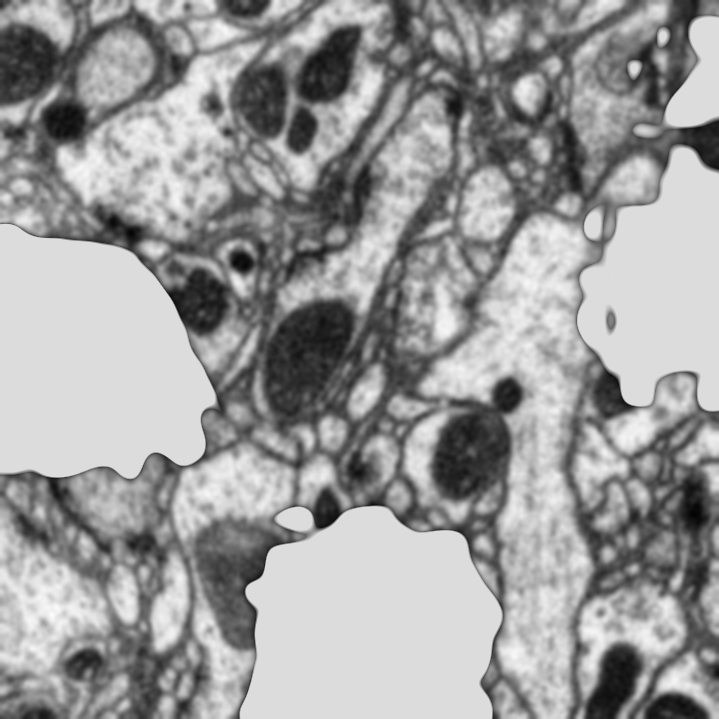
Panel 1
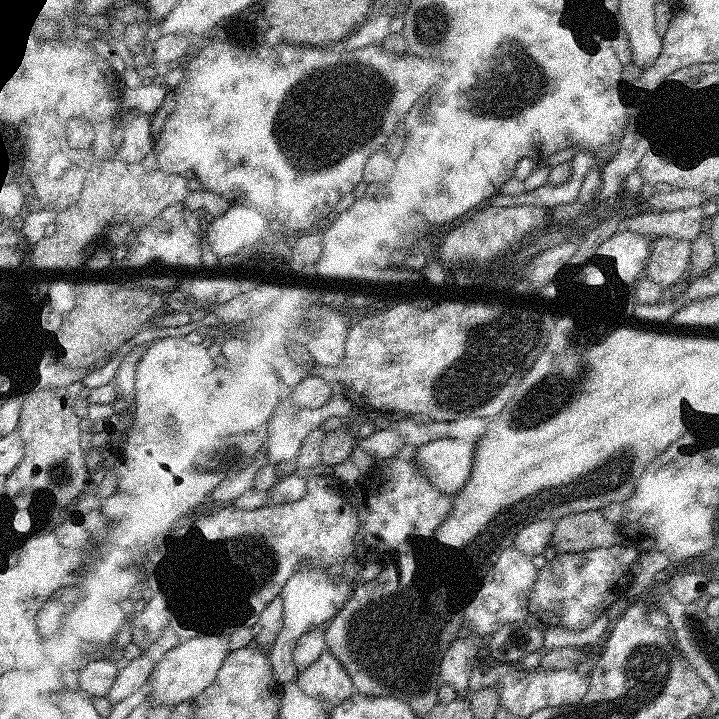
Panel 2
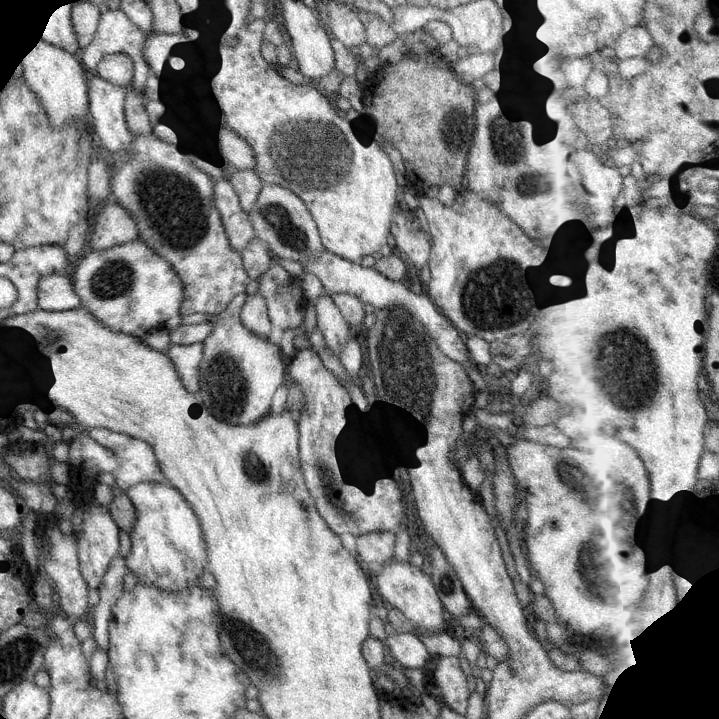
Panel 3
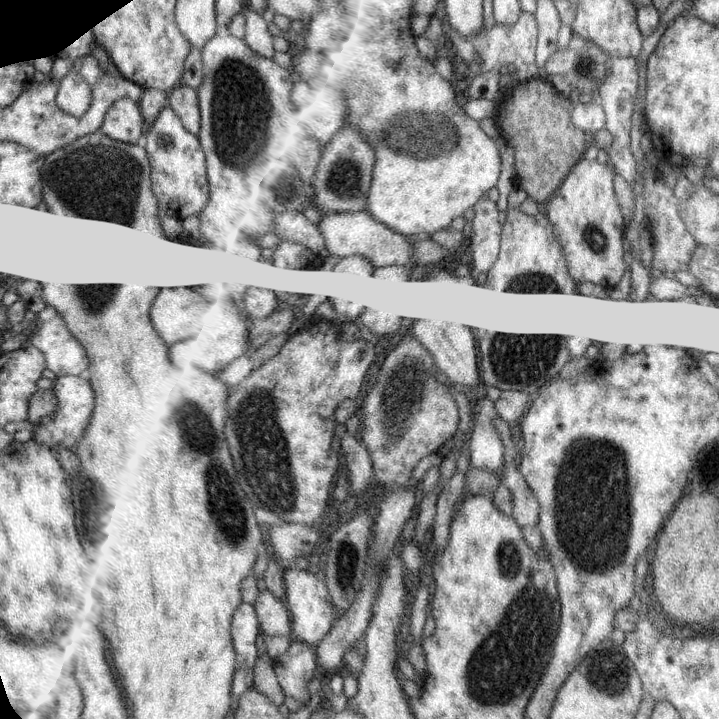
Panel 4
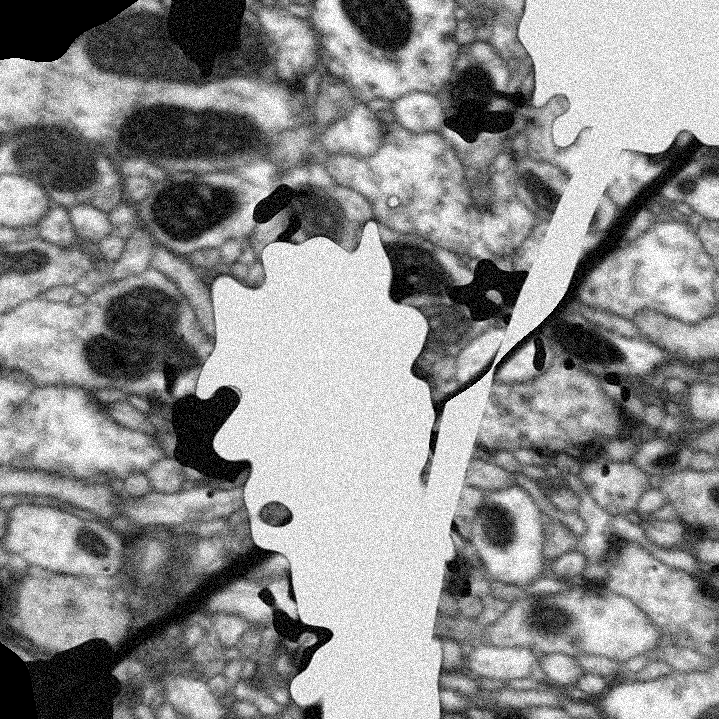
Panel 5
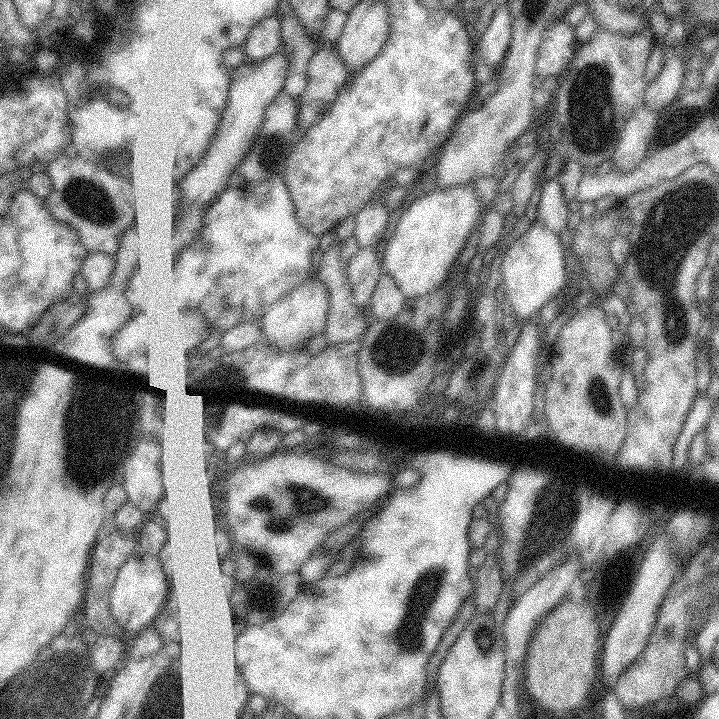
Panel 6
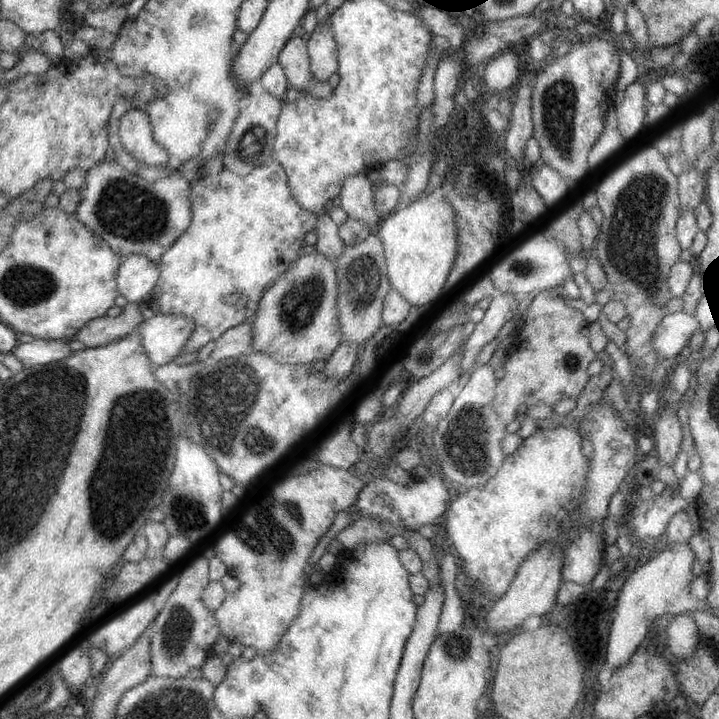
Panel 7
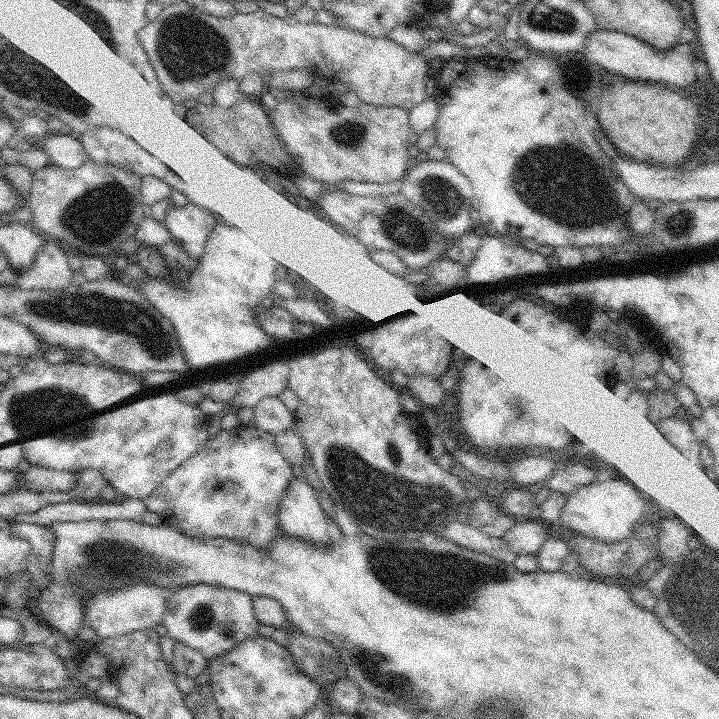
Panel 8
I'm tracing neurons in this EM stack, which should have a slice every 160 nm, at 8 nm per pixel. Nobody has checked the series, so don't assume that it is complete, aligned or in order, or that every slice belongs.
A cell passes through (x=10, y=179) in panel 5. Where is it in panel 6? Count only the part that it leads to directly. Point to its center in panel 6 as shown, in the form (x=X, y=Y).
(x=140, y=590)

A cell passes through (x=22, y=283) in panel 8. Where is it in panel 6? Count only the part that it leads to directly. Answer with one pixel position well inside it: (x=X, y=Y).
(x=557, y=48)

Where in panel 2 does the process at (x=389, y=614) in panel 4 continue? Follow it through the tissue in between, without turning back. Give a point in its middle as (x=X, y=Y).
(x=636, y=13)

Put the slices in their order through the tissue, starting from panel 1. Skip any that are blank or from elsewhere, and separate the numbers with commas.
1, 3, 4, 2, 8, 6, 7, 5

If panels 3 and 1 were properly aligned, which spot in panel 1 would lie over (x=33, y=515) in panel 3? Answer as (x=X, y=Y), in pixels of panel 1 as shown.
(x=714, y=511)

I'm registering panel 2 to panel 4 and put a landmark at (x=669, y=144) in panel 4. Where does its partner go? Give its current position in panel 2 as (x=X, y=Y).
(x=21, y=243)

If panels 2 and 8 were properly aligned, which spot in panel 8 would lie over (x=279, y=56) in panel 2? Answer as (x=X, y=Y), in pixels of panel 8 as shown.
(x=578, y=112)

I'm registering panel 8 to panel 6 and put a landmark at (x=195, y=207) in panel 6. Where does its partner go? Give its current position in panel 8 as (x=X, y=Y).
(x=186, y=553)

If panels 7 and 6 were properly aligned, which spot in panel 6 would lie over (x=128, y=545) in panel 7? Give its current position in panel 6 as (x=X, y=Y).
(x=93, y=518)

